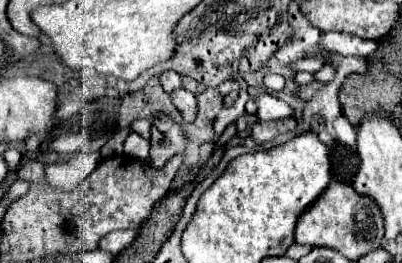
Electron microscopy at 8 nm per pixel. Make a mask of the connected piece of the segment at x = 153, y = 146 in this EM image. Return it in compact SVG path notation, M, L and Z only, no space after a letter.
M170 117L156 119L152 123L152 141L150 141L150 165L152 167L164 167L174 155L184 151L184 137L178 129L178 123L174 123Z

